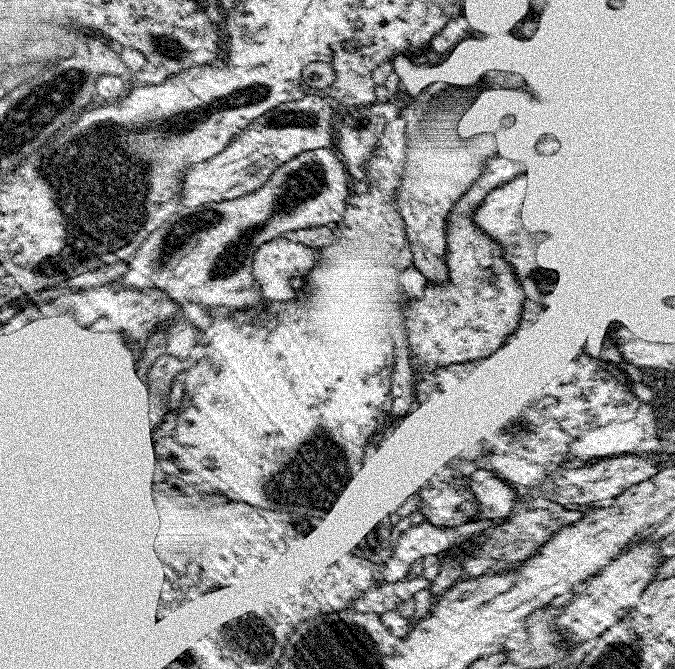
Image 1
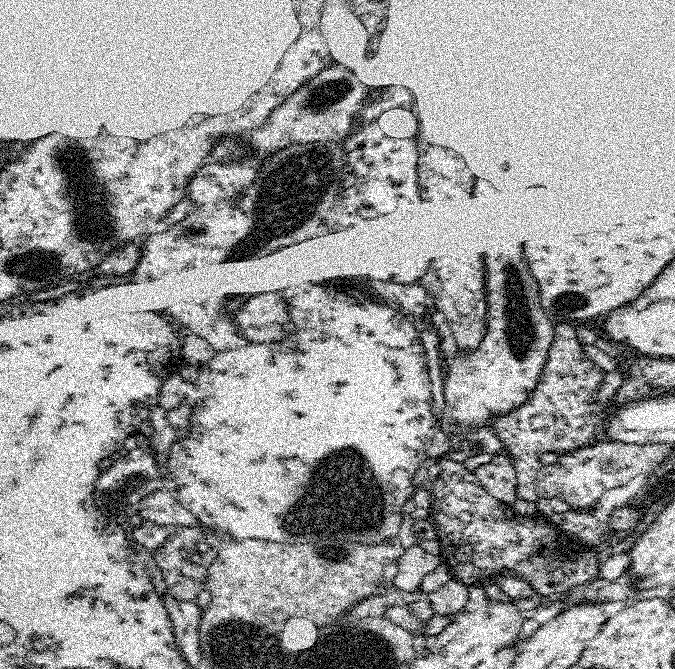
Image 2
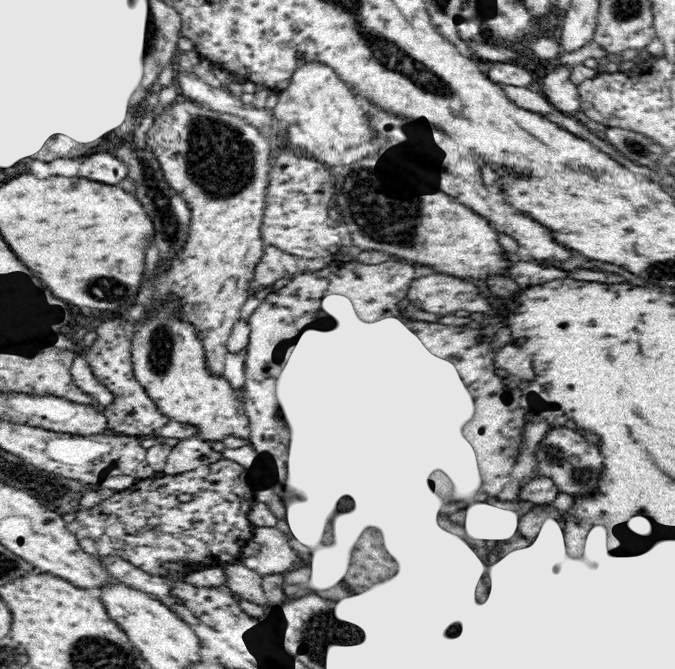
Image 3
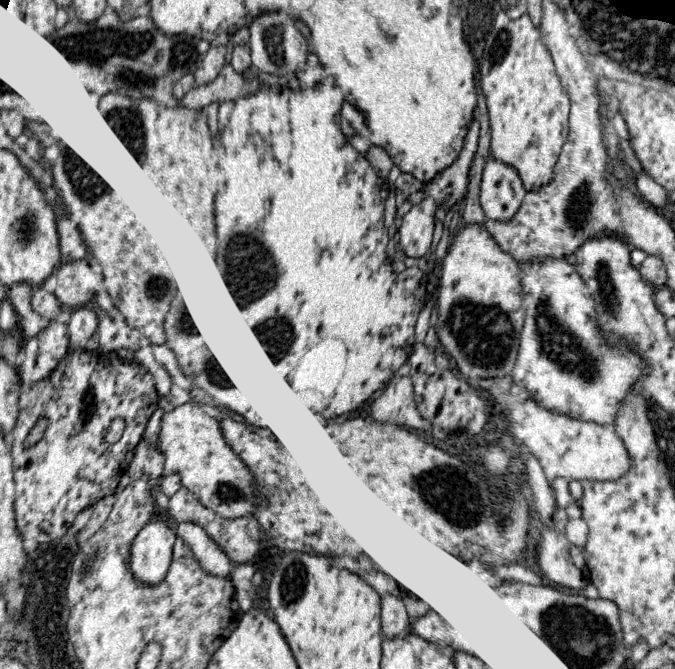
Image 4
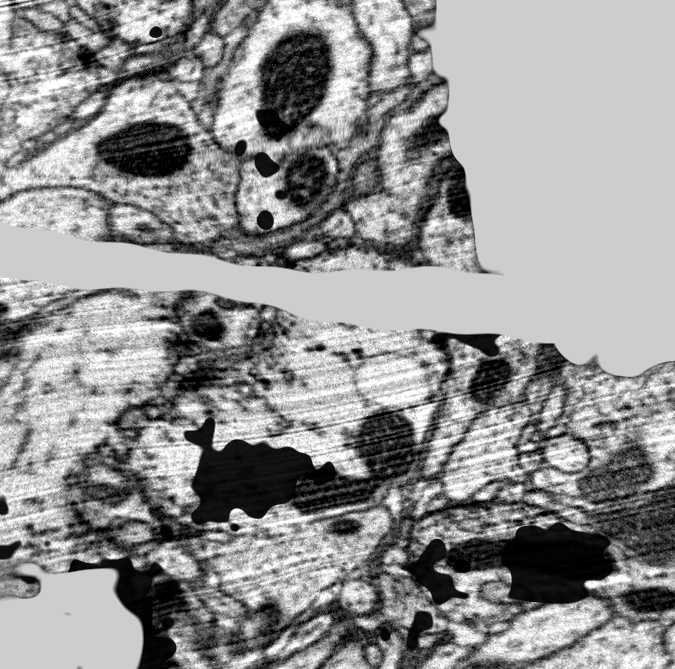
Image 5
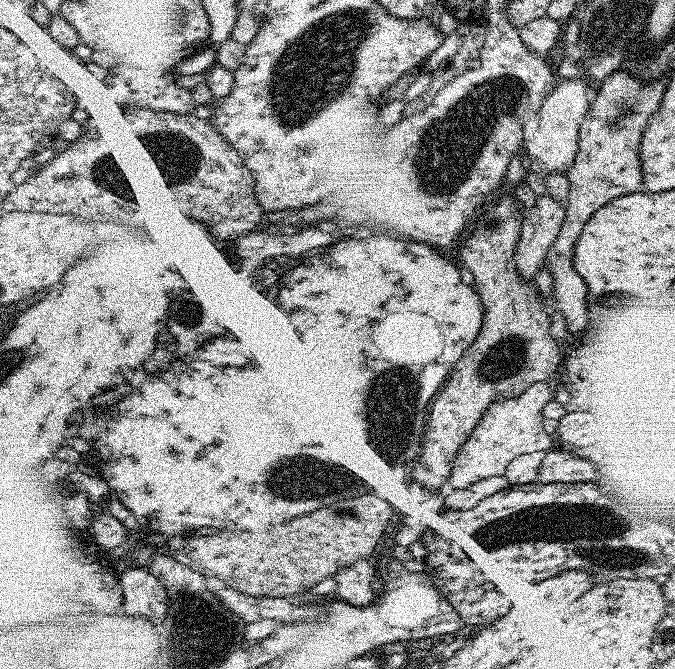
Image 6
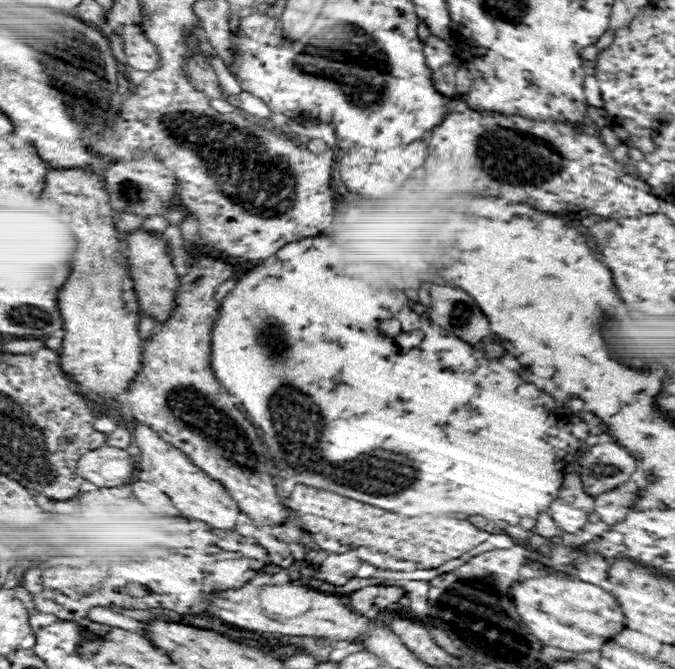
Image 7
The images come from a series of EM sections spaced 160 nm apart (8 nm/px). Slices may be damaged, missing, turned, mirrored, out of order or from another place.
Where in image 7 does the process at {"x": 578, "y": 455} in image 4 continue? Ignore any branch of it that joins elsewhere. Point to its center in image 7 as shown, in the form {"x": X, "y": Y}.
{"x": 300, "y": 13}

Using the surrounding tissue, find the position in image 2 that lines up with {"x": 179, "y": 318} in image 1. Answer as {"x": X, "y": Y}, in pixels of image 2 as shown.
{"x": 183, "y": 355}

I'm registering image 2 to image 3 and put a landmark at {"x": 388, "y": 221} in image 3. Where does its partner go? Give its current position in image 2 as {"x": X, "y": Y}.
{"x": 287, "y": 205}

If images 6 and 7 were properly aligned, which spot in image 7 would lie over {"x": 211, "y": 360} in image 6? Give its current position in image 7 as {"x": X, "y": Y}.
{"x": 444, "y": 355}

